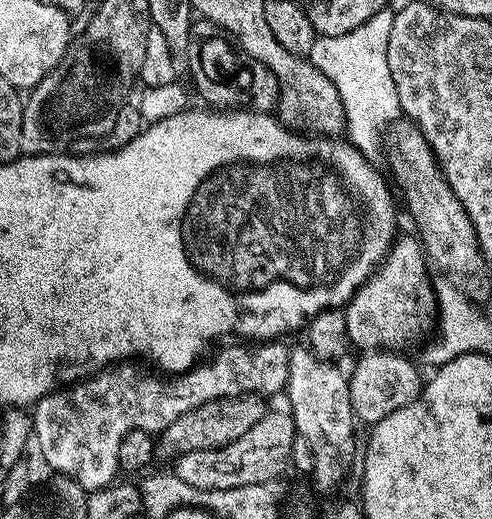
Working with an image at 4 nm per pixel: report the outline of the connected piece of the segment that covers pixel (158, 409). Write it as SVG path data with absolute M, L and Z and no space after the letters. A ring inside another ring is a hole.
M272 339L267 343L236 343L240 345L232 345L229 349L222 350L217 357L209 356L186 372L175 375L143 377L132 366L135 364L117 363L85 377L83 381L75 382L71 388L57 388L35 402L31 410L34 445L36 441L45 463L54 472L60 473L56 475L77 481L86 491L105 489L107 485L113 484L115 477L112 476L117 476L118 443L122 443L122 435L126 435L126 431L141 429L159 435L166 427L170 427L170 423L174 423L174 419L186 415L186 411L194 411L194 407L202 407L202 403L207 401L242 397L245 394L283 394L290 375L290 349L289 346L279 345L277 341L279 340Z

